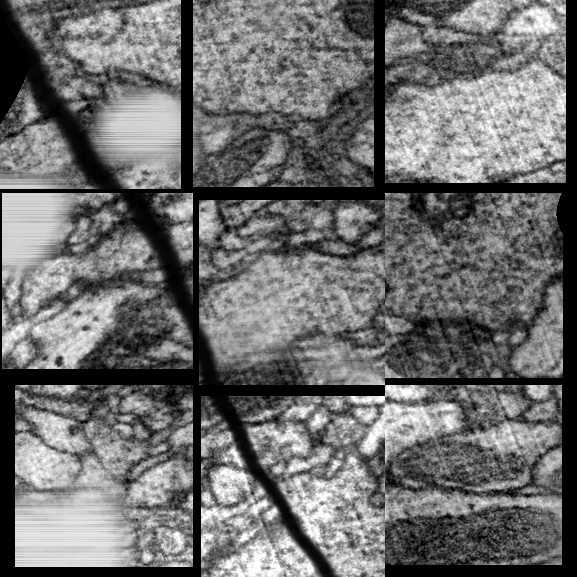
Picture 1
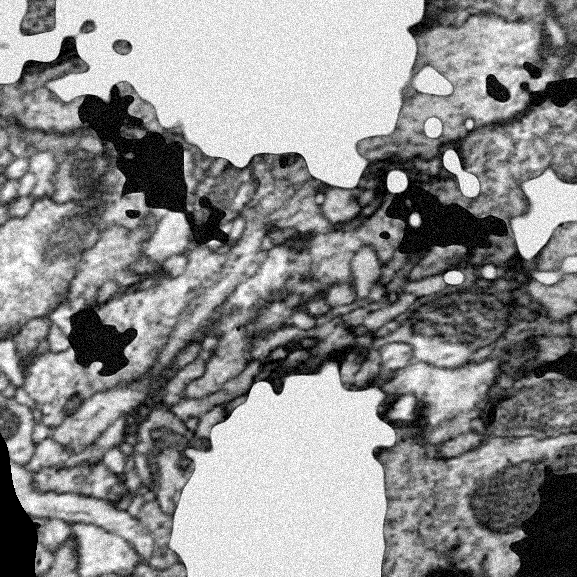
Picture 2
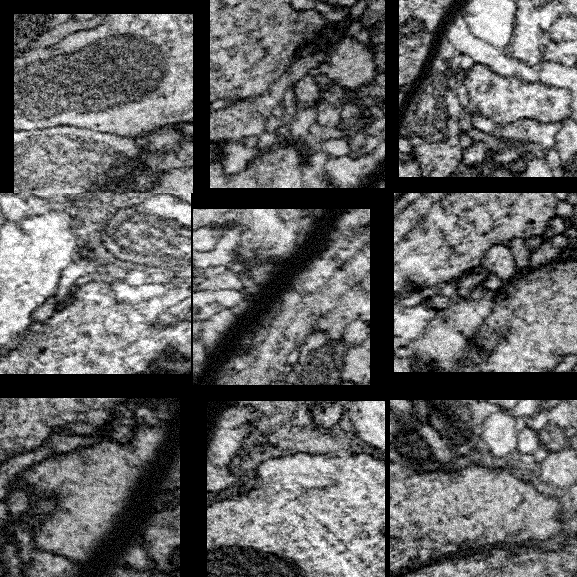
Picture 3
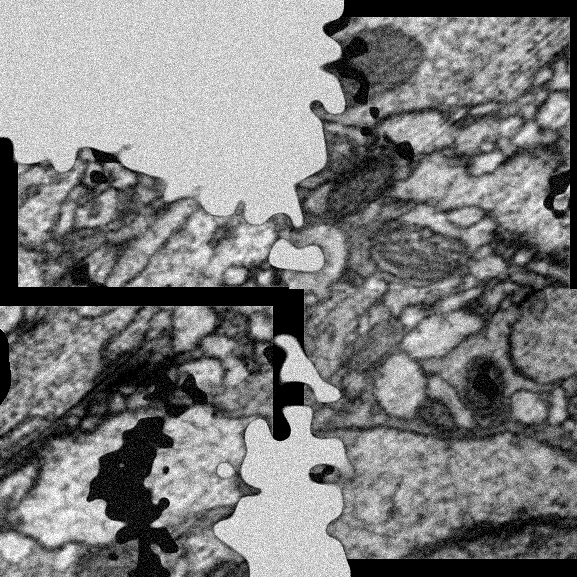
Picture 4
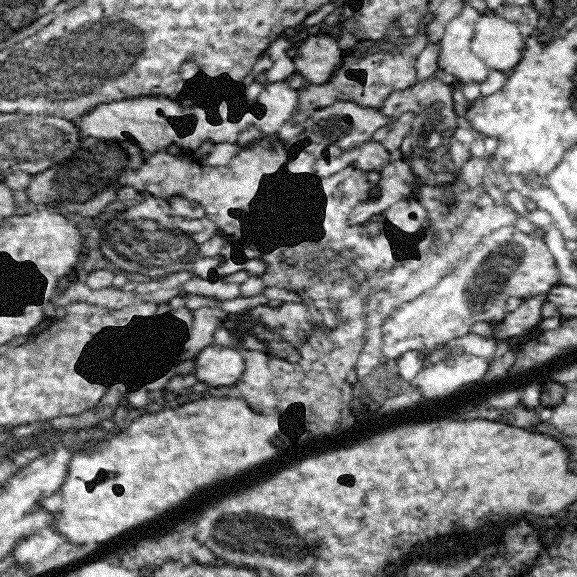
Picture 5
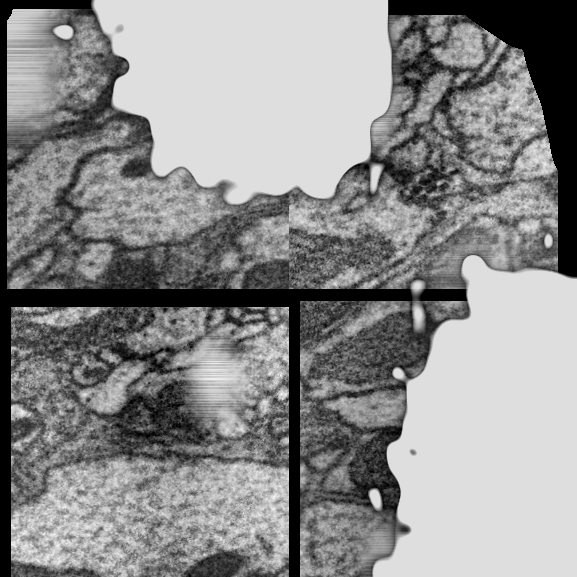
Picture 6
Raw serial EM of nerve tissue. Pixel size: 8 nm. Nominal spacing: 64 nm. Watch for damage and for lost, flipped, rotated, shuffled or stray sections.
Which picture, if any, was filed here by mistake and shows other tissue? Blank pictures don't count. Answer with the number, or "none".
none

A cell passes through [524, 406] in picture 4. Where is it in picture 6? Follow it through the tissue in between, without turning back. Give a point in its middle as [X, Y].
[228, 425]

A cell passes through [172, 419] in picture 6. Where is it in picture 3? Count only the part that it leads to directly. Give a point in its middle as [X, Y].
[460, 418]

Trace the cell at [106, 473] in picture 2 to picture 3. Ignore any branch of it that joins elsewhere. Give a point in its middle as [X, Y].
[503, 100]

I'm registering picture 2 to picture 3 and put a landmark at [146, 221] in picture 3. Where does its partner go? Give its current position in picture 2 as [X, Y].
[463, 337]

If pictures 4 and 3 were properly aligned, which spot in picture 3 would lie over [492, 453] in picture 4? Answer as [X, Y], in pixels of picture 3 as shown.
[464, 476]

